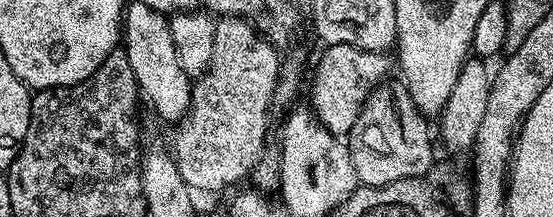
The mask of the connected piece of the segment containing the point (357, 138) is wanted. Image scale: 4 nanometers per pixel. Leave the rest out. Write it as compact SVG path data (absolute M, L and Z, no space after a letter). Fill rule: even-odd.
M384 80L372 90L357 116L357 124L353 124L351 133L345 138L353 160L353 168L360 183L365 186L384 186L406 178L422 178L433 170L431 161L434 160L435 154L431 151L432 127L431 130L427 127L428 119L413 104L406 84L402 80L391 81Z

